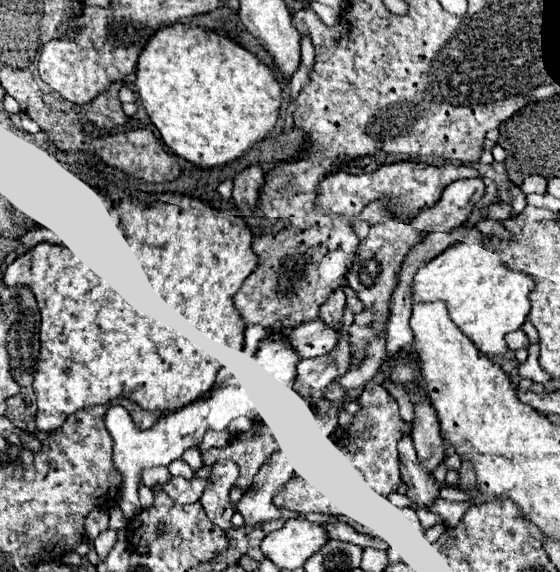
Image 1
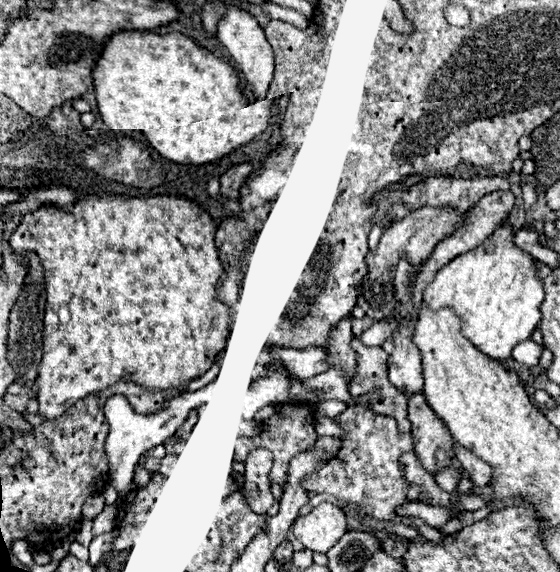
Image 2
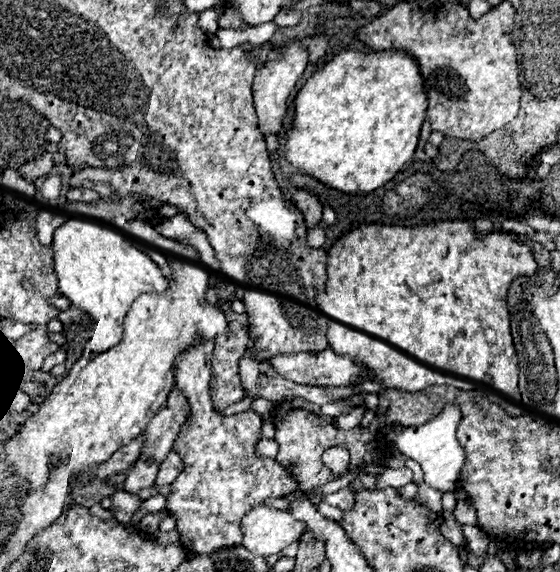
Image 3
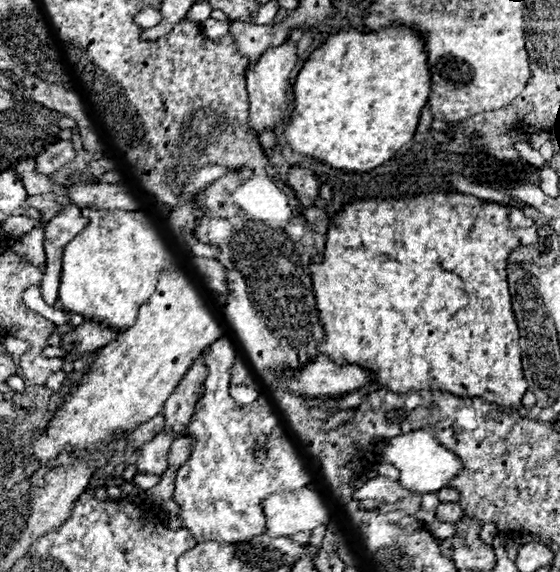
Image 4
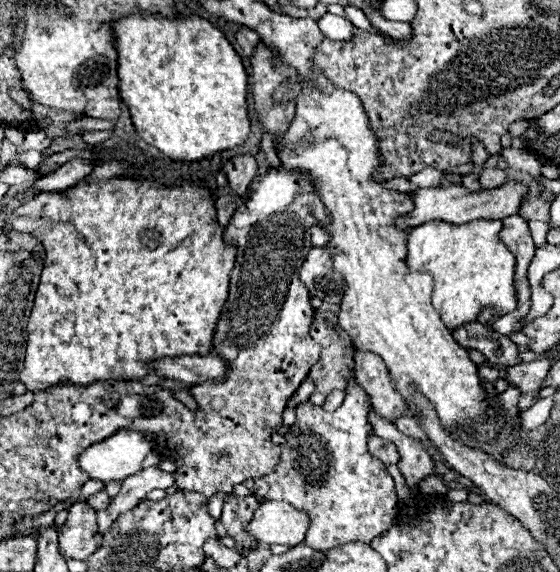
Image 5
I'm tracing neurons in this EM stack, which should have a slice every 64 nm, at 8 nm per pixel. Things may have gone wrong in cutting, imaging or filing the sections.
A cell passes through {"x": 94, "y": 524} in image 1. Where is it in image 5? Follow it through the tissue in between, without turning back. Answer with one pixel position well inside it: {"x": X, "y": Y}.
{"x": 100, "y": 501}

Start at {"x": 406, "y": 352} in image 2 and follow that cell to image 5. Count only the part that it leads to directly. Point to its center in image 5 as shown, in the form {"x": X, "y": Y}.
{"x": 325, "y": 469}

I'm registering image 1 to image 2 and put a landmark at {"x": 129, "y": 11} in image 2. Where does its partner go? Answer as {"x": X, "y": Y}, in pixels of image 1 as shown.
{"x": 163, "y": 0}

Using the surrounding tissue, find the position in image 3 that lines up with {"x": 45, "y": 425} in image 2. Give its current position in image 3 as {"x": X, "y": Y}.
{"x": 526, "y": 428}

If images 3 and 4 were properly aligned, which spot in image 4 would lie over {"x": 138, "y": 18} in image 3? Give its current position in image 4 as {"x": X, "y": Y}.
{"x": 124, "y": 33}

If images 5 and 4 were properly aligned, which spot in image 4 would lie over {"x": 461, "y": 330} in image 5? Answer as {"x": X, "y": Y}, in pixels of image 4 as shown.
{"x": 114, "y": 321}

